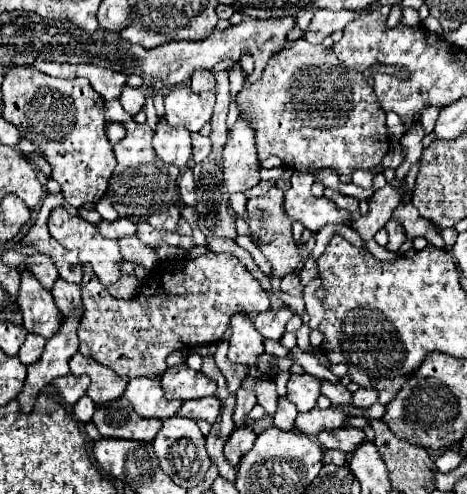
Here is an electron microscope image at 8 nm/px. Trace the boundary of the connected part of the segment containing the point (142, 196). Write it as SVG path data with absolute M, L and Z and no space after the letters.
M117 99L109 101L105 107L107 107L105 119L119 121L127 129L125 139L121 139L117 145L113 145L113 151L117 157L117 167L109 179L105 197L111 201L111 205L119 213L119 217L127 217L127 219L133 219L135 223L143 223L151 217L151 213L155 213L167 205L173 205L179 199L179 191L177 191L179 169L169 167L169 165L159 165L159 159L151 145L153 131L149 125L137 125L133 121L133 117L121 109L121 103Z

